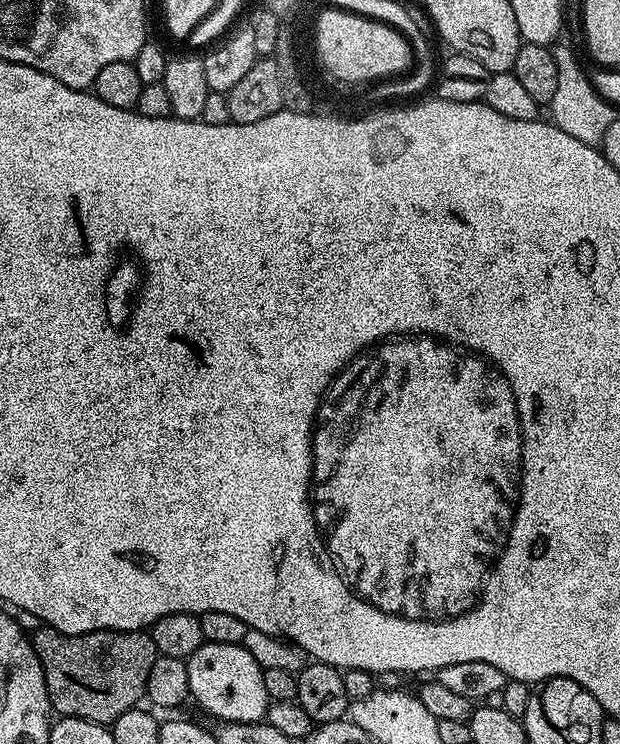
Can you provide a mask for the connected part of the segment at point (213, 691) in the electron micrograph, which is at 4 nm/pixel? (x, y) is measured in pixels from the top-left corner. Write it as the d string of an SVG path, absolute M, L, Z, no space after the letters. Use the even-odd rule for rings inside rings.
M205 642L187 659L189 670L189 690L191 699L197 700L212 716L217 716L220 722L229 724L259 724L268 715L270 701L266 694L264 669L254 662L254 654L246 650L243 644L210 644Z

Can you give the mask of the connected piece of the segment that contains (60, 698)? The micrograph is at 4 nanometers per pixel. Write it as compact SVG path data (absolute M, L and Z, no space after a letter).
M40 626L30 639L44 671L51 711L57 717L77 716L80 720L111 726L126 710L145 699L147 678L158 655L147 631L105 630L68 636L56 628Z

